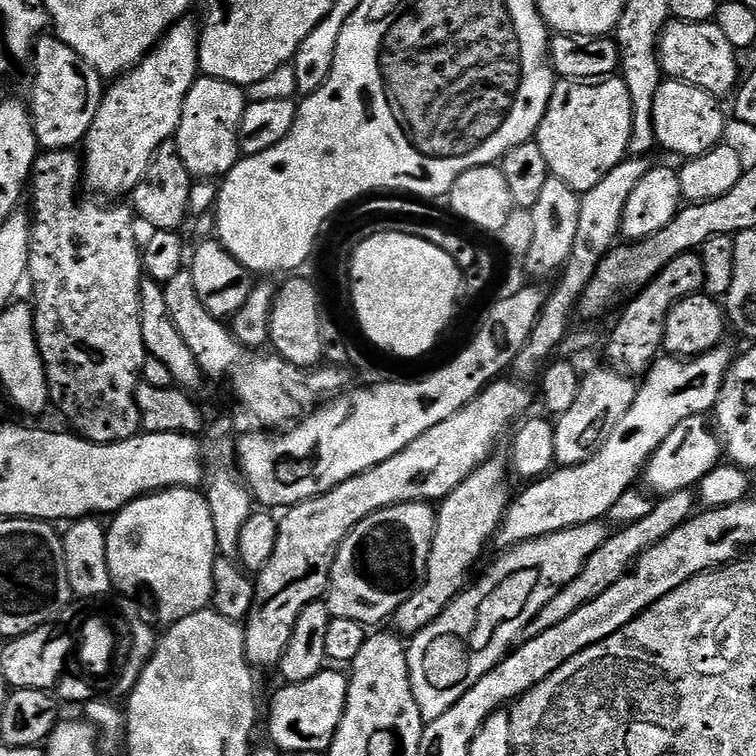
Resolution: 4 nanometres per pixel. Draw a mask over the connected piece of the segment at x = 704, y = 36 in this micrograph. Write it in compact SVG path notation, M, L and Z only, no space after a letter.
M672 18L660 37L660 65L664 68L665 77L685 80L717 98L731 97L738 87L742 71L736 56L737 48L730 46L726 34L722 34L714 22L682 22Z

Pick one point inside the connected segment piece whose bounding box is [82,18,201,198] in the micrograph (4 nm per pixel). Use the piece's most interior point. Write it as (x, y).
(140, 113)

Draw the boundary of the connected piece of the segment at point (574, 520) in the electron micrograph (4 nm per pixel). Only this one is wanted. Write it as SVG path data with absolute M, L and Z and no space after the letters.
M717 346L710 349L708 352L703 352L701 356L694 356L691 358L660 358L656 363L648 369L646 375L643 377L642 383L636 389L636 397L634 402L630 406L630 410L622 418L622 422L618 422L618 426L610 434L610 438L606 438L606 442L602 445L598 451L593 454L591 460L582 462L581 464L575 464L572 468L565 468L563 466L557 467L555 470L548 473L547 476L541 476L539 480L529 483L528 488L524 493L517 495L515 499L509 503L508 513L504 516L504 520L500 524L500 530L494 537L495 547L500 547L500 550L507 550L516 547L517 544L525 544L531 540L537 540L543 536L549 536L555 532L561 532L567 528L573 528L574 526L582 526L583 524L595 524L603 521L608 515L608 511L614 506L618 498L622 497L622 494L626 494L629 488L633 487L641 479L642 473L645 468L648 467L648 460L658 450L658 446L662 446L662 442L666 442L666 438L674 430L674 426L678 426L678 422L686 422L686 418L691 416L704 416L711 413L716 407L716 401L720 399L720 391L724 388L724 380L727 379L728 373L734 363L733 353L728 353L724 346Z

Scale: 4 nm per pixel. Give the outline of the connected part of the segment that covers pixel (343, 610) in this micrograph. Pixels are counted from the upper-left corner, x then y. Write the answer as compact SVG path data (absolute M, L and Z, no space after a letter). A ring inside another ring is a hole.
M415 500L383 508L355 524L336 549L332 563L332 580L326 593L332 617L350 618L365 626L380 626L387 616L395 617L396 610L419 590L428 573L436 513L431 503Z

